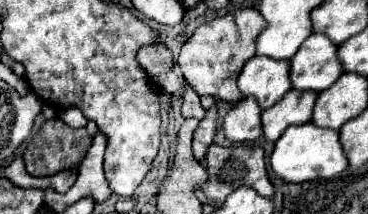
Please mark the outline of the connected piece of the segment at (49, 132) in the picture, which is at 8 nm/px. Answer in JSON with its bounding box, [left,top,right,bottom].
[23,118,91,176]

